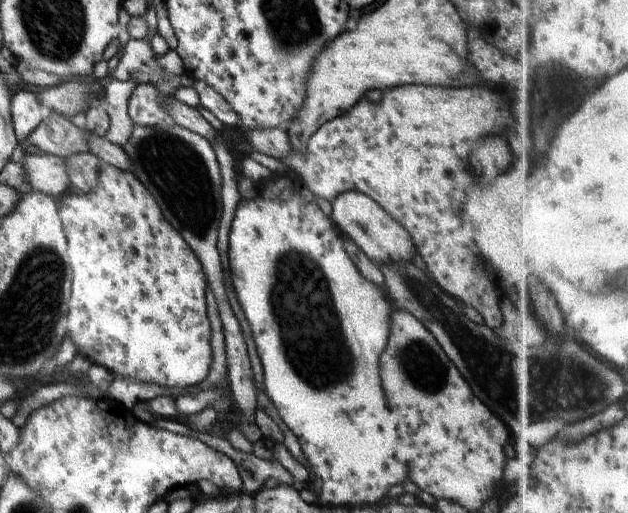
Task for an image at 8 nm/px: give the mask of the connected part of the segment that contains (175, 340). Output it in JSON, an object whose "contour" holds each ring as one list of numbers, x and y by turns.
{"contour":[[102,163,98,171,98,181,90,193,74,192,73,195,64,195,60,199,59,217,63,225,63,232,67,239,69,262,73,269,71,283,70,313,66,319,67,336,72,339,78,352,88,357,93,365,102,365,110,369,115,376,132,377,142,383,154,383,164,387,185,388,196,386,206,381,210,367,212,367,212,327,208,319,206,287,204,269,194,255,191,247,184,241,179,231,176,231,168,220,164,219,162,210,152,193,131,171,120,171,113,165]]}

